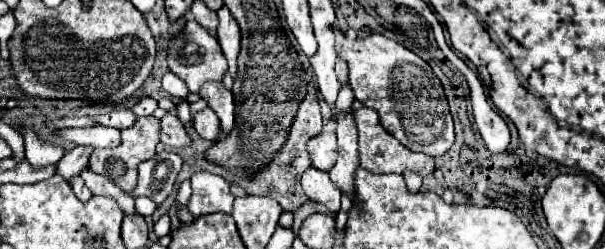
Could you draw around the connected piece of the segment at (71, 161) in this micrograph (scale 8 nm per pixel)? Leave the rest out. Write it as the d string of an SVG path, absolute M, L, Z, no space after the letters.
M75 146L73 150L69 150L57 164L57 174L61 174L65 180L77 176L89 162L93 148L87 146Z

